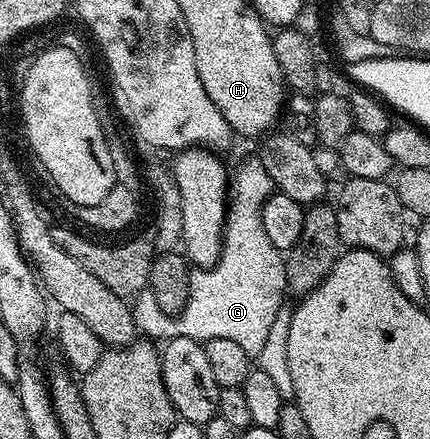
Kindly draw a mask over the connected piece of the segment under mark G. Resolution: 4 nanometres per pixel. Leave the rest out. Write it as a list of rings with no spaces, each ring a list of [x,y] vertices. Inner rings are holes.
[[[252,155],[246,158],[237,169],[231,170],[228,217],[224,220],[224,246],[220,252],[220,258],[203,271],[193,272],[186,307],[175,316],[162,311],[162,307],[158,307],[158,299],[154,299],[151,291],[144,291],[135,298],[136,328],[145,338],[189,337],[201,343],[210,339],[231,339],[249,355],[262,351],[266,343],[266,335],[270,331],[270,326],[274,324],[274,315],[278,315],[278,307],[285,304],[288,288],[284,266],[285,254],[273,250],[270,239],[266,239],[266,231],[262,228],[262,207],[273,192],[274,186],[270,171],[266,171],[259,156]]]

